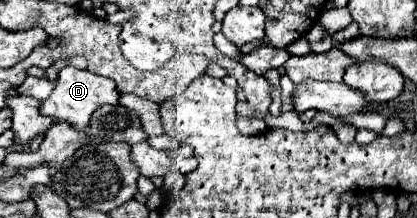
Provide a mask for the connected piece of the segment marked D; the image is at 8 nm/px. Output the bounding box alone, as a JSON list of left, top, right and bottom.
[40,67,120,129]

